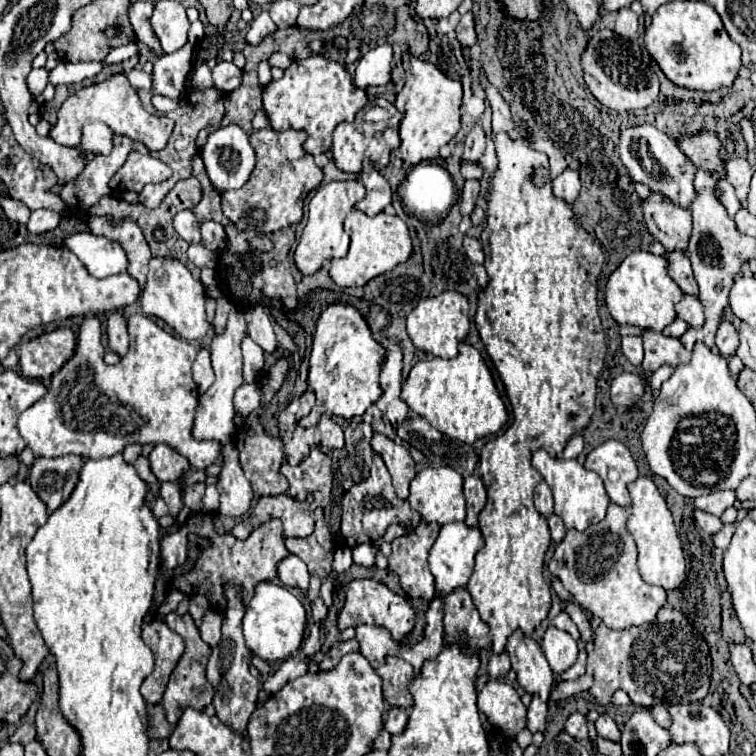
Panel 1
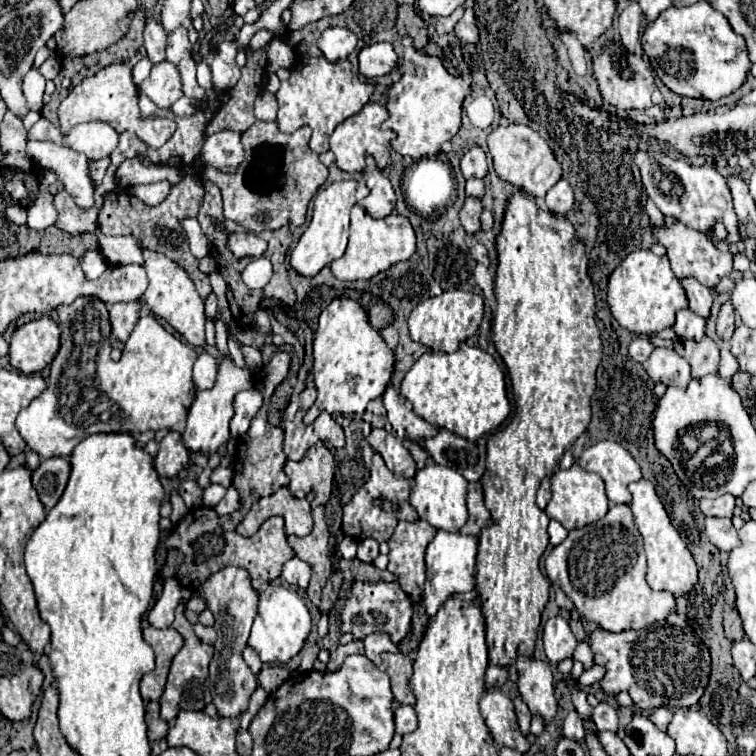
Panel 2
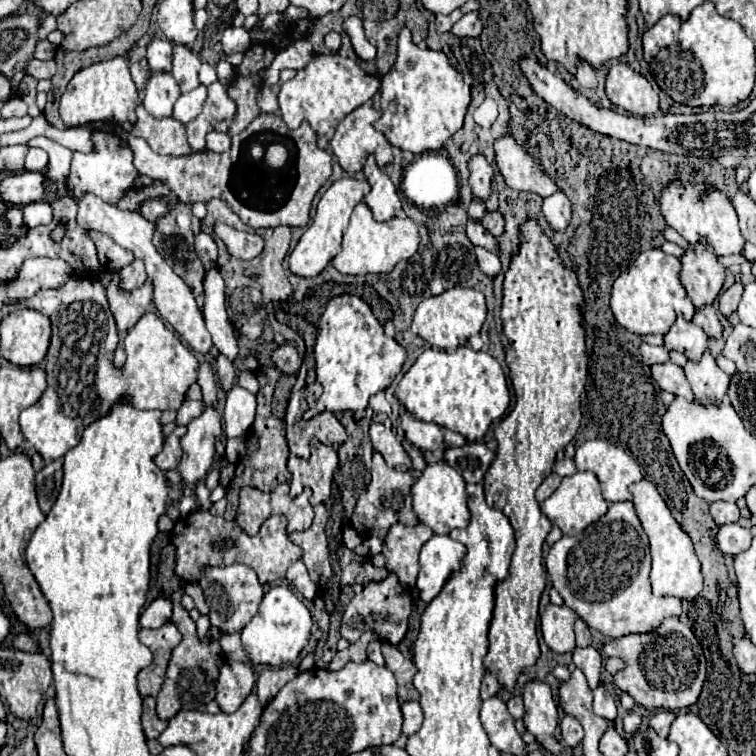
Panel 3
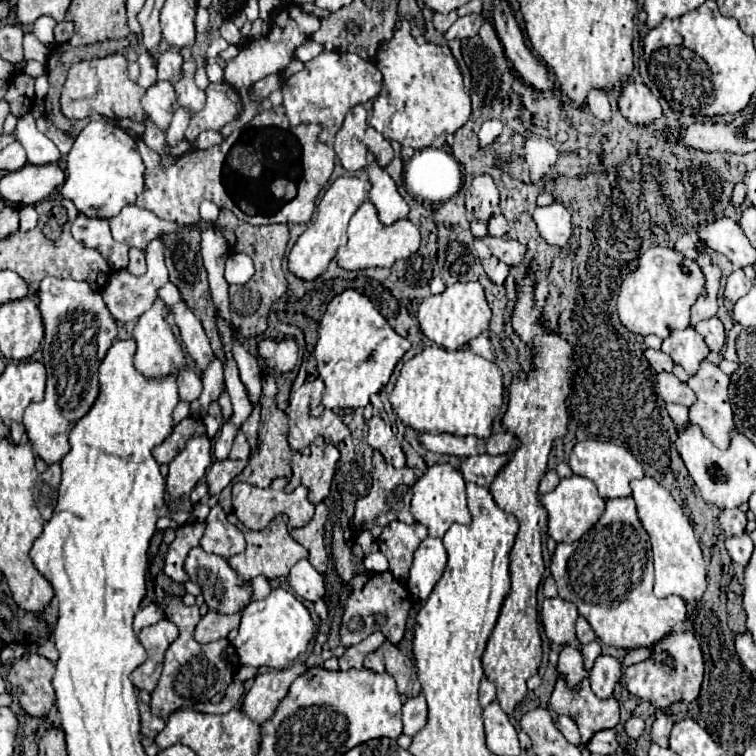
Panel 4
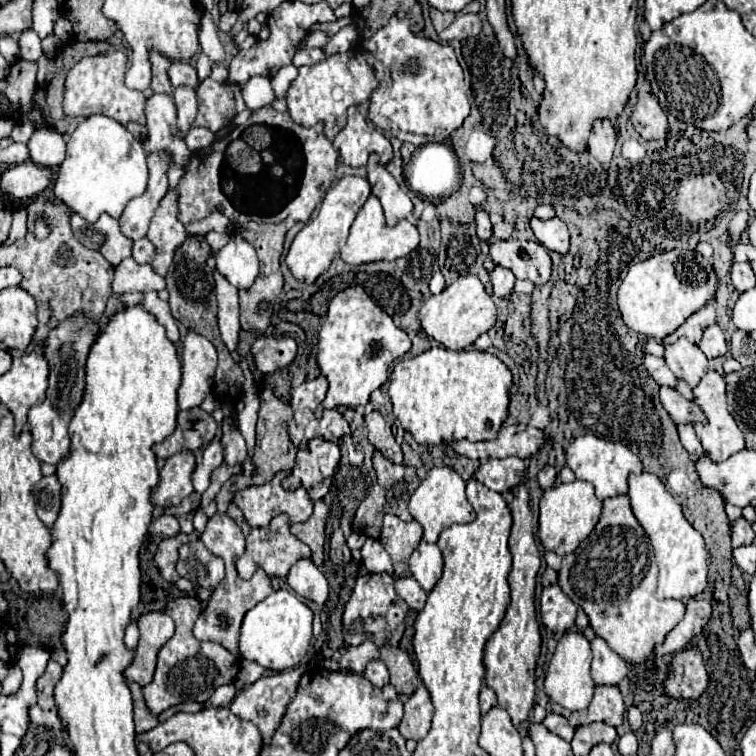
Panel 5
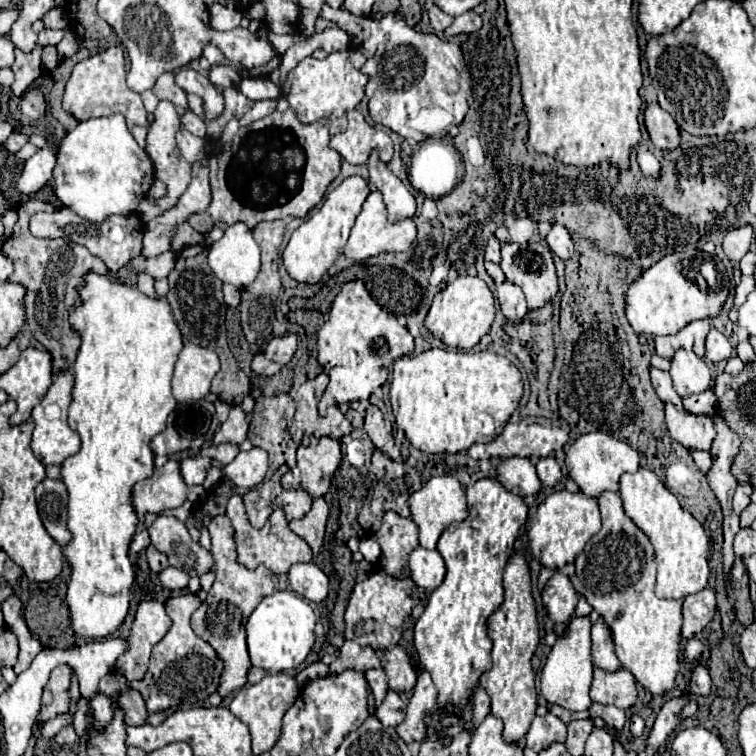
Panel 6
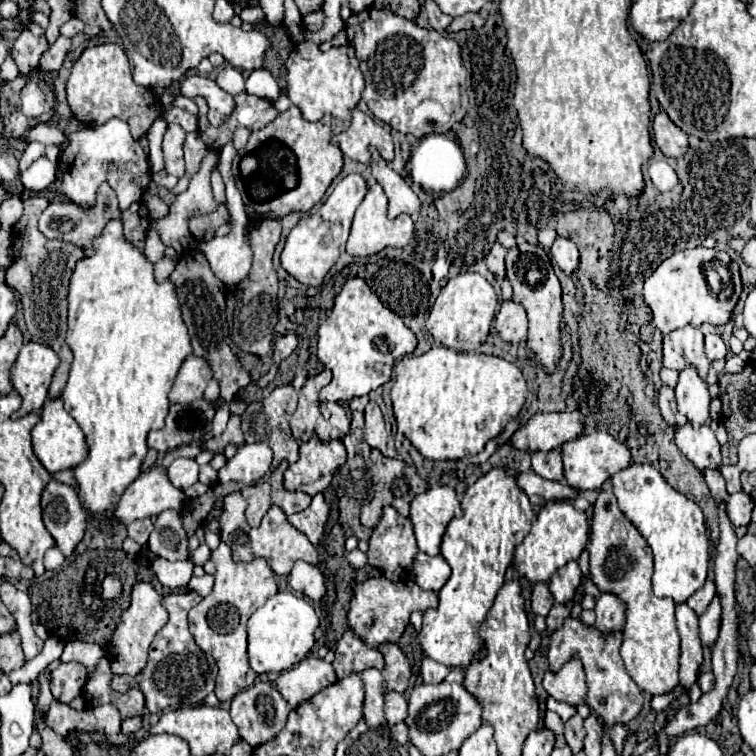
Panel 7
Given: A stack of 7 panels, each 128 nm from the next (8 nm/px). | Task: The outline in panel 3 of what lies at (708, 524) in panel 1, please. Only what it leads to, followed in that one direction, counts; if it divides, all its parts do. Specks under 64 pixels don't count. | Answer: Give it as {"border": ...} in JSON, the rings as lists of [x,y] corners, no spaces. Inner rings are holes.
{"border":[[[724,524],[724,526],[718,528],[718,534],[716,534],[718,548],[724,554],[730,554],[730,556],[736,556],[738,552],[748,550],[750,548],[750,540],[752,540],[750,530],[742,528],[738,524]]]}

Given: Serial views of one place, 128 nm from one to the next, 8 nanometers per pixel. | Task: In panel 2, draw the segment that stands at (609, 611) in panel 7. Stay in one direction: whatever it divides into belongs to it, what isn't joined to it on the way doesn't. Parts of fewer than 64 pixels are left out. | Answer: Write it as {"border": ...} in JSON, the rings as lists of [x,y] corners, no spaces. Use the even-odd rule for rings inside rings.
{"border":[[[600,702],[596,708],[594,708],[594,716],[592,716],[596,728],[602,732],[602,730],[610,730],[610,732],[616,732],[618,728],[618,716],[616,716],[616,710],[604,702]]]}

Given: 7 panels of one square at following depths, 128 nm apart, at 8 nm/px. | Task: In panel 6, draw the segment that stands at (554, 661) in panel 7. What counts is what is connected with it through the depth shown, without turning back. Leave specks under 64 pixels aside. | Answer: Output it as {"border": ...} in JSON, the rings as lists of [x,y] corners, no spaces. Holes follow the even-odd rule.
{"border":[[[556,572],[542,590],[542,602],[548,618],[556,624],[566,624],[574,616],[574,608],[578,604],[578,594],[574,592],[568,576]],[[594,670],[590,696],[600,704],[614,704],[628,710],[636,702],[636,680],[628,670],[618,670],[614,674]]]}

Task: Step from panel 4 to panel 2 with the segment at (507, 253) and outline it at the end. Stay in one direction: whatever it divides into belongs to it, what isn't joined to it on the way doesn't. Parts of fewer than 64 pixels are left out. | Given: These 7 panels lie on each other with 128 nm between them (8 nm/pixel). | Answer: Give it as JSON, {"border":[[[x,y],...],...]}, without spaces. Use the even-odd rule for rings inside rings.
{"border":[[[468,196],[464,206],[462,206],[462,210],[460,210],[460,222],[462,222],[462,226],[464,226],[464,230],[468,234],[480,230],[480,212],[482,212],[480,198]]]}

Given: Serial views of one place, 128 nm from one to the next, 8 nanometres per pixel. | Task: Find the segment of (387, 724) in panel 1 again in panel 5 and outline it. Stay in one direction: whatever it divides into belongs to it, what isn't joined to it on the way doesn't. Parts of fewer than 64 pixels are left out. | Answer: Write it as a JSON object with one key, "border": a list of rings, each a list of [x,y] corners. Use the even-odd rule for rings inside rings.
{"border":[[[420,686],[404,704],[404,718],[398,726],[400,734],[404,738],[420,740],[428,734],[430,730],[430,720],[432,720],[432,702],[430,694],[424,686]]]}

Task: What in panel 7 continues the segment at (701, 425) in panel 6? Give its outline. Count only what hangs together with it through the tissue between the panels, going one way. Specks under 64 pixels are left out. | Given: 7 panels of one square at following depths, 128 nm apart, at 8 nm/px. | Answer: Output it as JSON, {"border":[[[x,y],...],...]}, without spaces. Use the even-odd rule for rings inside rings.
{"border":[[[674,424],[674,442],[686,454],[686,458],[698,468],[720,466],[720,444],[708,424],[694,428],[692,424]]]}

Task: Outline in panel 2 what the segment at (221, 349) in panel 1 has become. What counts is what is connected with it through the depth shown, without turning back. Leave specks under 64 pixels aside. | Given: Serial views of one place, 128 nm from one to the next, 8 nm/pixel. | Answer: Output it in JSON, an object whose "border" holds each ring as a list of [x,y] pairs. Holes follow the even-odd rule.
{"border":[[[224,356],[218,364],[218,376],[216,376],[216,384],[210,390],[202,390],[196,394],[196,400],[188,412],[188,426],[186,432],[182,434],[184,438],[184,446],[190,452],[202,452],[202,454],[210,454],[216,452],[222,444],[230,442],[230,420],[232,420],[232,400],[236,396],[236,392],[240,390],[248,390],[252,388],[252,374],[246,368],[238,368],[234,364],[234,360],[230,356]]]}

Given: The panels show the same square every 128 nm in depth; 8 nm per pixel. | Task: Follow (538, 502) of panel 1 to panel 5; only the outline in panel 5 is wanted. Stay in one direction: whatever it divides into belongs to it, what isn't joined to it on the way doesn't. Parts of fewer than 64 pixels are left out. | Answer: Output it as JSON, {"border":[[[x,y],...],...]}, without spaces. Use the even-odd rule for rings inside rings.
{"border":[[[546,466],[546,468],[542,468],[540,470],[540,474],[538,474],[538,484],[540,484],[540,488],[542,490],[548,490],[548,488],[552,488],[554,484],[556,484],[556,470],[552,468],[552,466]]]}

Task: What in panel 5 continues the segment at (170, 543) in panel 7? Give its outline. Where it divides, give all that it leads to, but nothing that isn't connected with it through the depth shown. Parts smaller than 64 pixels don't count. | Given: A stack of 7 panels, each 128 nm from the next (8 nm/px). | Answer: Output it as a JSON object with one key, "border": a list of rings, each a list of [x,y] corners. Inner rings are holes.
{"border":[[[164,514],[152,522],[150,532],[156,536],[162,536],[162,538],[170,538],[170,536],[176,536],[180,532],[180,525],[174,516]],[[200,540],[188,542],[180,548],[176,570],[190,582],[196,578],[198,586],[208,588],[210,592],[214,592],[214,588],[224,580],[224,560],[208,552]]]}

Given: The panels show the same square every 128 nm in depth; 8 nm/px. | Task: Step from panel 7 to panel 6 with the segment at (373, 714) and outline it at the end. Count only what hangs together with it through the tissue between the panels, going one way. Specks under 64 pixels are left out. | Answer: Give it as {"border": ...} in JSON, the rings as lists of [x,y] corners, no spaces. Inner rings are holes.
{"border":[[[372,668],[372,670],[366,670],[364,674],[366,674],[366,680],[368,680],[368,684],[376,696],[376,706],[378,706],[388,692],[388,678],[386,678],[382,668]]]}

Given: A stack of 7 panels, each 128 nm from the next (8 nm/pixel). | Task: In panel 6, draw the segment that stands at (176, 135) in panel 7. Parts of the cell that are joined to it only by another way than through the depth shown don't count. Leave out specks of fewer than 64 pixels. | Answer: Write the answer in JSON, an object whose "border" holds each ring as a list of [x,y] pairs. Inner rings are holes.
{"border":[[[160,100],[158,102],[158,108],[154,110],[154,122],[150,124],[148,128],[148,138],[146,138],[146,152],[154,164],[154,176],[158,180],[162,180],[168,188],[166,196],[158,198],[156,202],[142,202],[138,206],[138,214],[140,218],[146,218],[150,220],[152,216],[160,216],[160,212],[166,212],[168,208],[172,208],[172,204],[176,204],[176,200],[186,192],[190,180],[192,180],[192,164],[188,164],[182,156],[180,156],[180,150],[176,148],[176,132],[178,132],[178,126],[180,126],[180,118],[178,118],[178,112],[174,108],[172,102],[168,100]]]}

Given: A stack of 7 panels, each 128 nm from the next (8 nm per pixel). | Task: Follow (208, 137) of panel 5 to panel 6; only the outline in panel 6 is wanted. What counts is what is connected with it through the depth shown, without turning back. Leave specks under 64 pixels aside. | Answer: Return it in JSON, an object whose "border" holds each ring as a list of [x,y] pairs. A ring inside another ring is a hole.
{"border":[[[192,112],[186,114],[182,122],[184,122],[184,126],[186,126],[194,136],[200,136],[200,138],[206,136],[206,126],[204,126],[204,122],[202,122],[196,114],[192,114]]]}

